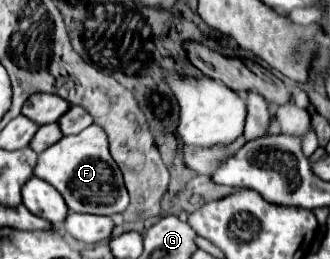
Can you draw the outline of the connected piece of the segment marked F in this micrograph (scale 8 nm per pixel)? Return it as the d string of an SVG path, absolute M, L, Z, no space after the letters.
M96 124L88 126L76 136L64 136L60 142L44 150L38 156L34 176L52 184L68 202L70 212L110 216L116 212L124 212L130 204L130 196L124 186L122 172L116 166L108 148L108 136Z

